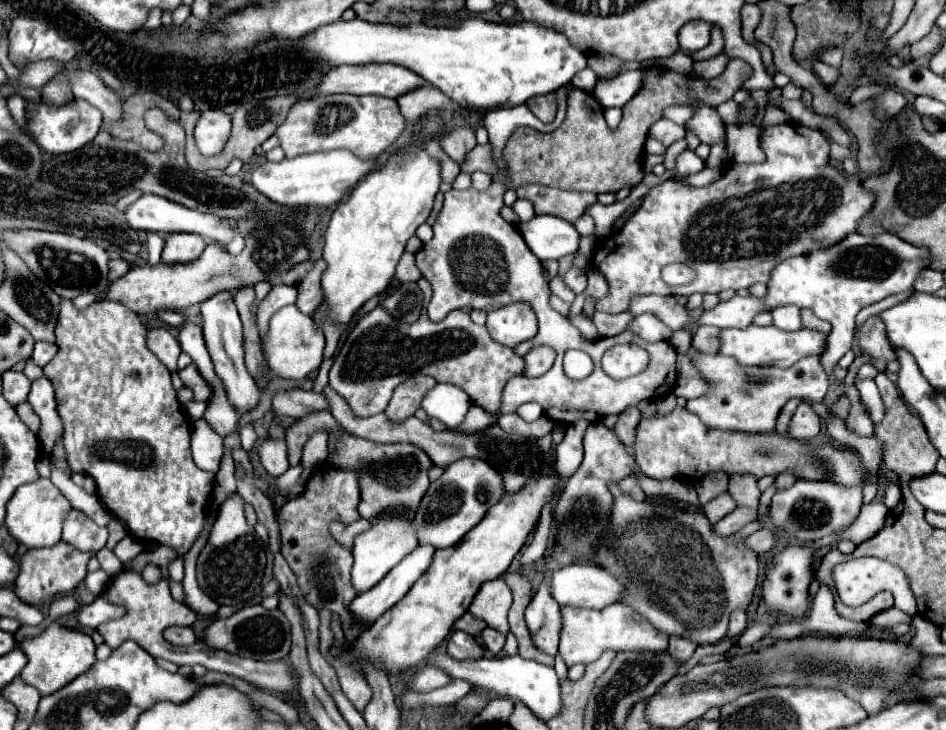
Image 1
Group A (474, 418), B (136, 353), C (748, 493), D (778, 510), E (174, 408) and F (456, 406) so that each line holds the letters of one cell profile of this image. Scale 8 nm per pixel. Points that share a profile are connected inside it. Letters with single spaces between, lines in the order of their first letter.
A
B E
C
D
F

